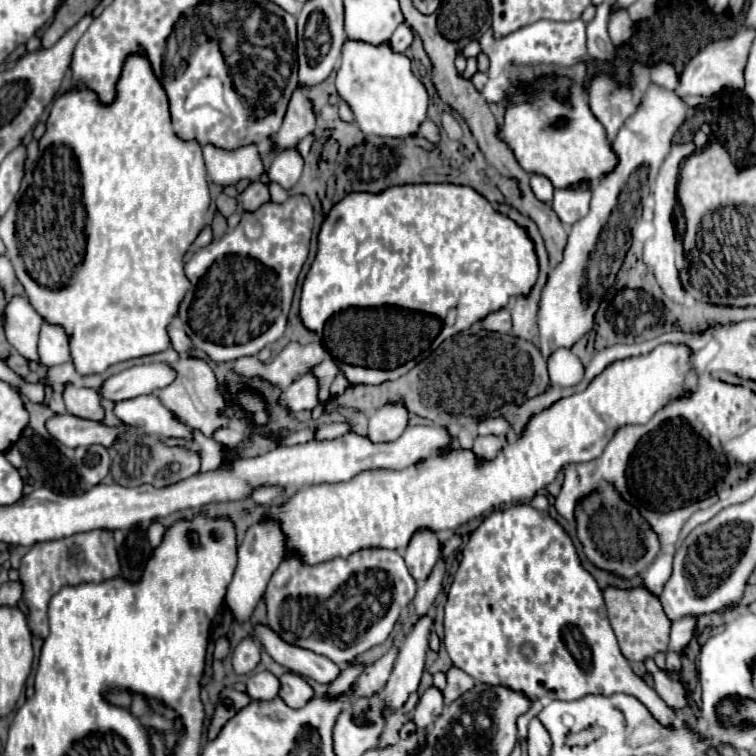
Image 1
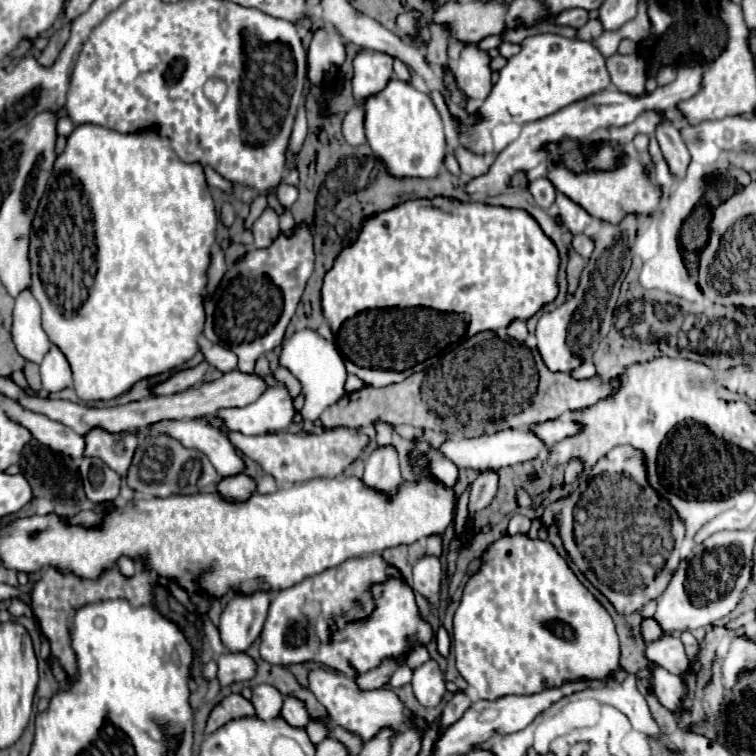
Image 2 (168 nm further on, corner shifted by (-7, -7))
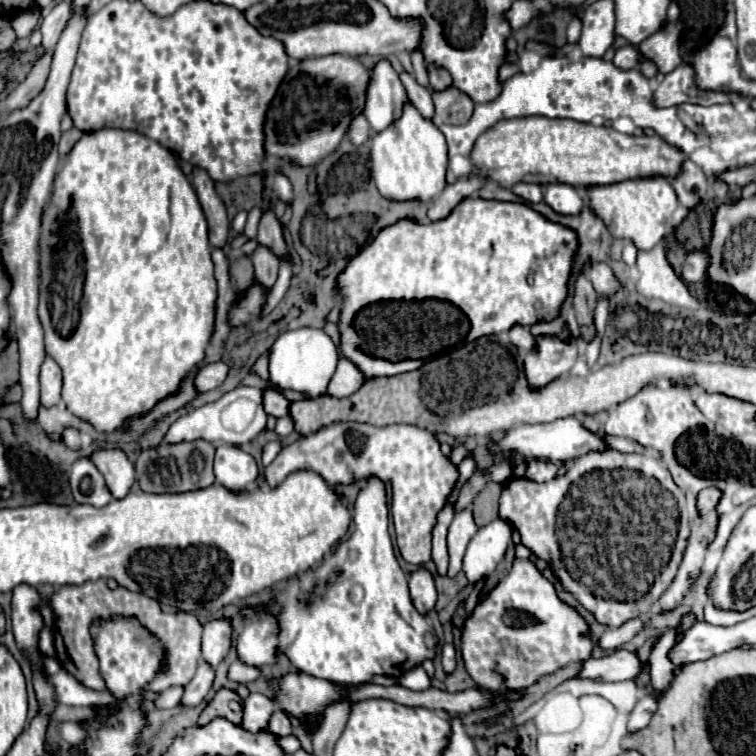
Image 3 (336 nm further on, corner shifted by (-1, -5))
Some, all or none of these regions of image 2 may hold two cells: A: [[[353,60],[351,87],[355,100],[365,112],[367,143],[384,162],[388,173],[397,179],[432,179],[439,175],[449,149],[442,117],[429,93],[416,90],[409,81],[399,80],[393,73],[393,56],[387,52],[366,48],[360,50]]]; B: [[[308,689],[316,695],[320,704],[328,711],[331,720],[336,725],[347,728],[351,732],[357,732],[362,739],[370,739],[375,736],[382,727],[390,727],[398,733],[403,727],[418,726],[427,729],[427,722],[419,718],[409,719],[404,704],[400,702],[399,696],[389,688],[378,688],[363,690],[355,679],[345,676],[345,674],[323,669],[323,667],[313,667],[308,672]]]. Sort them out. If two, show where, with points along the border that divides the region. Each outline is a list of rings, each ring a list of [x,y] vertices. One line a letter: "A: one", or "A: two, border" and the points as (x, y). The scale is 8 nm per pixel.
A: two, border (393, 74), (382, 89), (368, 95), (359, 103)
B: one

